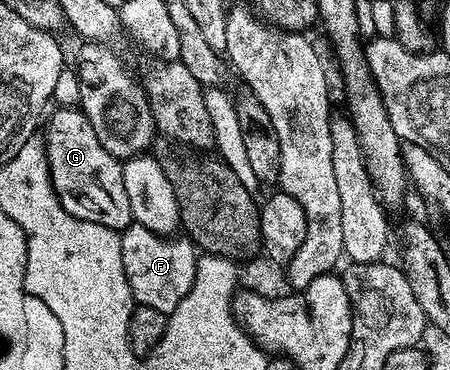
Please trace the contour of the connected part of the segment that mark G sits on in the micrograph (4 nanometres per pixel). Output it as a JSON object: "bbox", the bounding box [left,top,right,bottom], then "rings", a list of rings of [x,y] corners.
{"bbox":[43,108,133,232],"rings":[[[56,108],[51,114],[46,122],[48,134],[43,135],[44,151],[48,157],[52,188],[62,208],[66,208],[66,212],[78,220],[90,220],[94,224],[123,232],[127,226],[133,225],[133,221],[130,196],[126,196],[126,184],[122,184],[121,159],[102,148],[102,140],[98,140],[83,110]]]}

